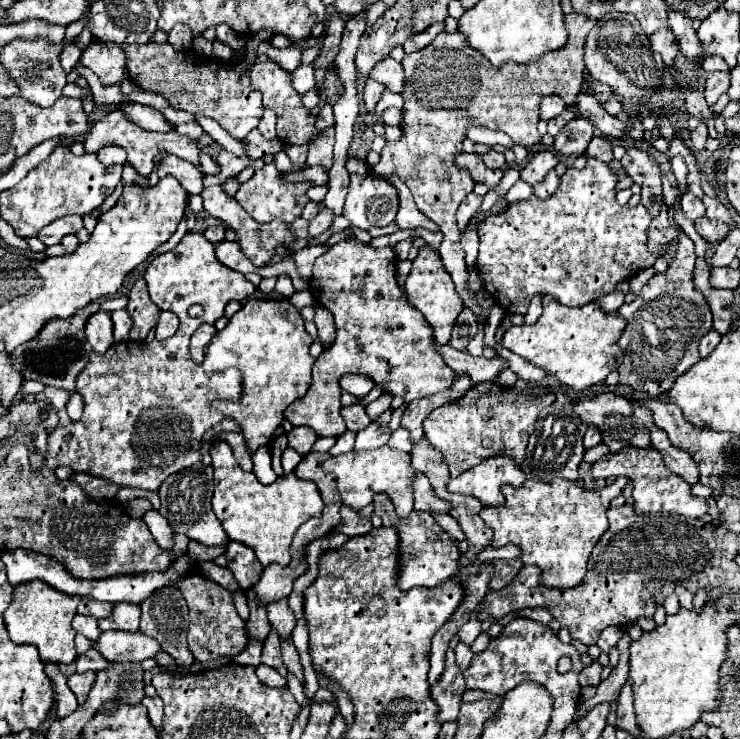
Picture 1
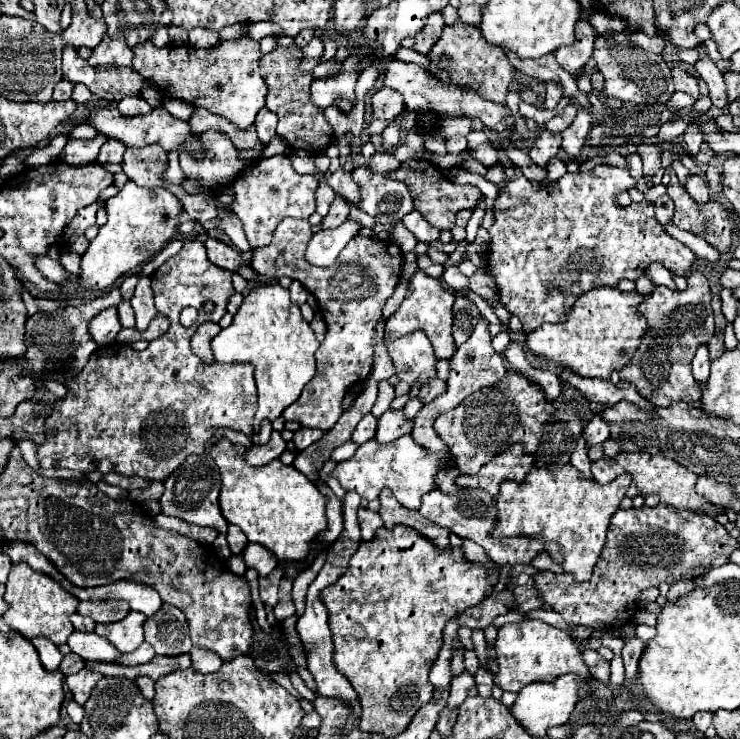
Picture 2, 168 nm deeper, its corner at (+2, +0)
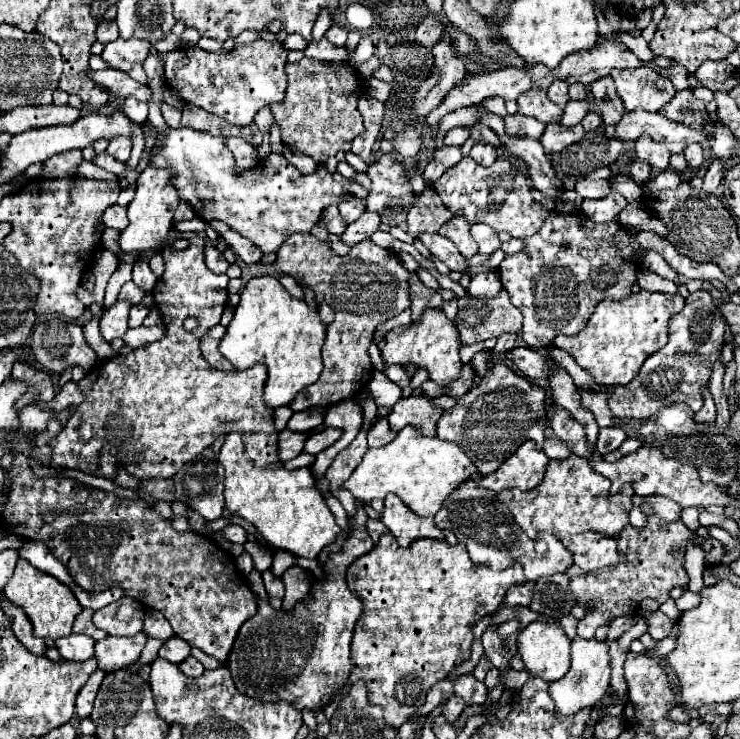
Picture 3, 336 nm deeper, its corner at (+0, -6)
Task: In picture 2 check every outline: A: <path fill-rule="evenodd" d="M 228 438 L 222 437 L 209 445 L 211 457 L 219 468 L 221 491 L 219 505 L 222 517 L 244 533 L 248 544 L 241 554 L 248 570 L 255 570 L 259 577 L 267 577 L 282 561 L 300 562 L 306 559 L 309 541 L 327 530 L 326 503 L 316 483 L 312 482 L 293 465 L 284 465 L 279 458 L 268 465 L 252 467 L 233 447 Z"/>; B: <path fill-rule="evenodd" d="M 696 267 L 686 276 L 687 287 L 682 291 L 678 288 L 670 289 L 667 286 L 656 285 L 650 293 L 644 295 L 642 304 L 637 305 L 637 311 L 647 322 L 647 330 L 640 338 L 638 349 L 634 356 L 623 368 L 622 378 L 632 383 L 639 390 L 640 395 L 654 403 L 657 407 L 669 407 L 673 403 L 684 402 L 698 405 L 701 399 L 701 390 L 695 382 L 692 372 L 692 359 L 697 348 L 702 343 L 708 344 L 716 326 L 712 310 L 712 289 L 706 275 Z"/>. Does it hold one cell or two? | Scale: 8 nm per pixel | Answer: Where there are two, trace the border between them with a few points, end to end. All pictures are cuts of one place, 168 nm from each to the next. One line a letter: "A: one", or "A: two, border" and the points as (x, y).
A: two, border (248, 542), (257, 542), (264, 546), (278, 562)
B: one

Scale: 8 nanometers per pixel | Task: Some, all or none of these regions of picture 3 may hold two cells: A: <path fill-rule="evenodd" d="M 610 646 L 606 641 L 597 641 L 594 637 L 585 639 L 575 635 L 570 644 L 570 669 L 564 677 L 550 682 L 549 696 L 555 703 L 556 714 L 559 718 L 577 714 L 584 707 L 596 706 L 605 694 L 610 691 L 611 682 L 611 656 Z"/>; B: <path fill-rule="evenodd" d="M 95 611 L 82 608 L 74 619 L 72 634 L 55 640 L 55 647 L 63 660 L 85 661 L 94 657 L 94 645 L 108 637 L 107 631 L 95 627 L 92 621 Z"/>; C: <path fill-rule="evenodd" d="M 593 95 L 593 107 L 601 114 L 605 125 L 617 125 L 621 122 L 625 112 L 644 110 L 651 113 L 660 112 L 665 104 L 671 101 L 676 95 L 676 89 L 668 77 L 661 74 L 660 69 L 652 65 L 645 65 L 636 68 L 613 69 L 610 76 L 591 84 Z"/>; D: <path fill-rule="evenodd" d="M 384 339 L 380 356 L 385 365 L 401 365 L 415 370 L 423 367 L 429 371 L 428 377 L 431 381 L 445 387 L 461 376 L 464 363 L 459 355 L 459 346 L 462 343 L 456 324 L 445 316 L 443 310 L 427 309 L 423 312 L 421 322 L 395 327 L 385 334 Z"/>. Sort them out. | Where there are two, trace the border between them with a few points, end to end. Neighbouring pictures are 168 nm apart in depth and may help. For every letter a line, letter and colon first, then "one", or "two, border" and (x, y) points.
A: one
B: two, border (72, 633), (86, 634), (94, 642)
C: two, border (610, 76), (618, 94), (626, 111)
D: one

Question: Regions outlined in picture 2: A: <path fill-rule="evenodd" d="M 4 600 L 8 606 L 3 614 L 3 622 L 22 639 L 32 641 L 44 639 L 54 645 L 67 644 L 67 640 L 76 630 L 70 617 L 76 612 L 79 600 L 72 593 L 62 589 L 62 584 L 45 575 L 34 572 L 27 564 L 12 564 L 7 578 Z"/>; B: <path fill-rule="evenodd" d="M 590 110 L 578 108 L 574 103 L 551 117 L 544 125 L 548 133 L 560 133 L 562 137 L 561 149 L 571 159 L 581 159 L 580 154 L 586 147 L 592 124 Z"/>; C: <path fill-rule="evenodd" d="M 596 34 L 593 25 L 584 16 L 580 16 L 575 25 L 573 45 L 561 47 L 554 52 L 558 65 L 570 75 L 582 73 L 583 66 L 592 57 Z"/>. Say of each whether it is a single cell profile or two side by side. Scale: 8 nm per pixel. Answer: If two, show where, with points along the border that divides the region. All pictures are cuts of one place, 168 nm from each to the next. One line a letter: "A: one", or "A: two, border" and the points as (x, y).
A: one
B: two, border (579, 109), (572, 121), (560, 134)
C: one

